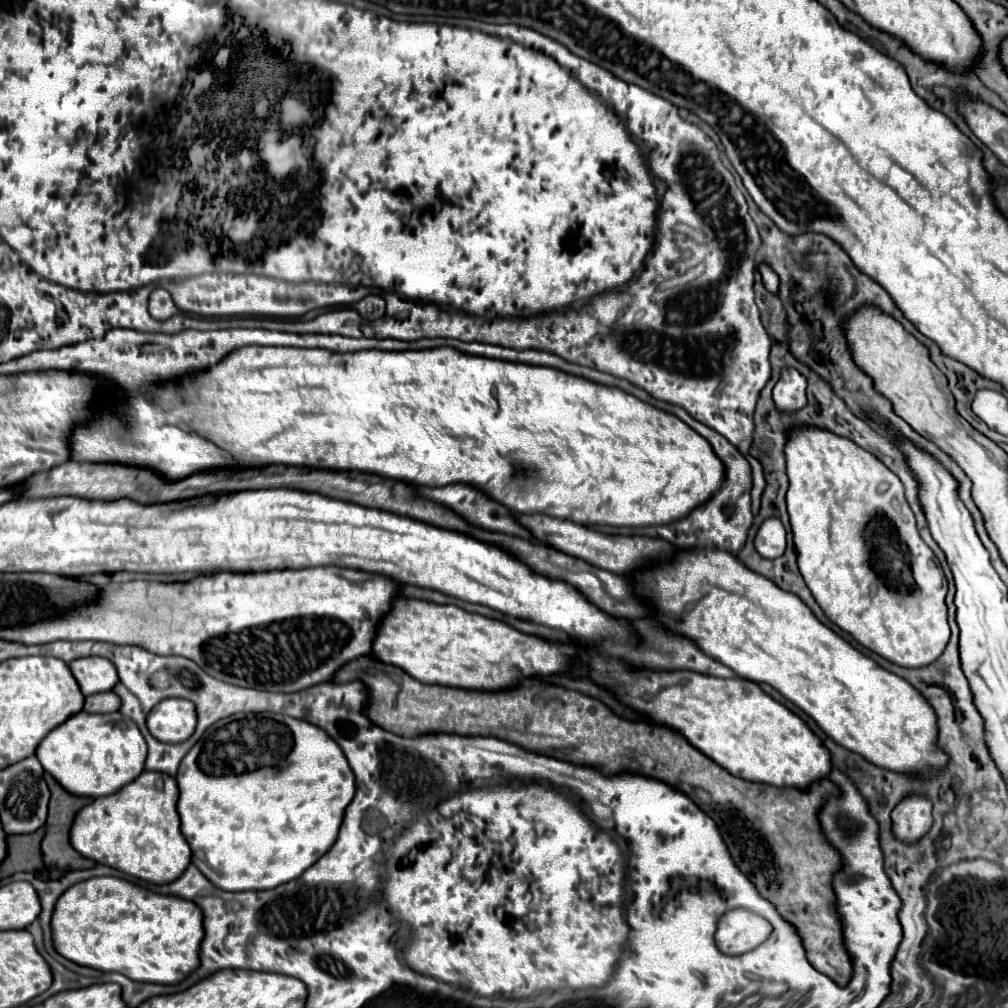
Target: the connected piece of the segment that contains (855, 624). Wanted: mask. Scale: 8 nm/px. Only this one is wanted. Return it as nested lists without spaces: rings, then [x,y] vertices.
[[[796,428],[788,436],[786,444],[786,460],[788,460],[788,478],[790,478],[790,488],[788,488],[788,514],[790,514],[790,524],[794,532],[794,546],[798,554],[798,568],[800,574],[804,576],[812,596],[824,610],[830,622],[834,622],[838,628],[848,632],[854,640],[858,640],[864,648],[880,654],[882,658],[898,664],[898,666],[908,666],[908,668],[920,668],[932,664],[946,648],[948,638],[950,638],[950,626],[946,622],[946,586],[944,586],[944,572],[938,568],[934,552],[924,544],[924,540],[918,534],[914,512],[910,510],[906,498],[904,498],[904,486],[896,478],[894,472],[890,472],[874,454],[866,452],[864,448],[852,444],[850,440],[844,440],[842,436],[832,436],[830,432],[818,430],[818,428]]]

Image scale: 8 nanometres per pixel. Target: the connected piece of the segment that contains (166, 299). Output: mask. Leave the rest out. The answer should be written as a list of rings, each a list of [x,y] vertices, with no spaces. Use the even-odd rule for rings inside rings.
[[[156,288],[156,290],[150,294],[148,312],[150,312],[150,316],[156,318],[156,320],[168,320],[170,316],[180,314],[180,310],[176,308],[176,304],[172,302],[172,296],[170,296],[166,290],[162,290],[162,288]]]

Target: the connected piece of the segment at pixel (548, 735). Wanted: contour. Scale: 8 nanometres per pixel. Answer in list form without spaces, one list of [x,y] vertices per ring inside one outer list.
[[[368,656],[348,662],[340,672],[336,672],[334,682],[350,682],[360,680],[370,690],[370,706],[368,716],[374,724],[382,724],[384,730],[398,734],[398,736],[426,736],[426,734],[458,734],[458,736],[494,736],[506,742],[512,742],[528,752],[548,754],[556,760],[564,760],[570,764],[590,766],[596,768],[604,776],[614,774],[640,774],[646,778],[660,780],[674,790],[686,794],[702,812],[706,812],[716,826],[720,828],[720,834],[730,846],[730,854],[736,860],[738,868],[750,876],[750,880],[756,884],[758,892],[770,900],[778,912],[796,924],[808,962],[820,970],[822,974],[836,980],[840,986],[846,986],[846,982],[852,976],[852,964],[850,954],[844,948],[842,942],[842,926],[834,908],[834,892],[830,886],[832,874],[840,868],[840,856],[836,850],[826,844],[820,824],[818,824],[818,810],[826,802],[828,794],[838,794],[838,788],[830,780],[816,780],[806,790],[798,788],[780,788],[780,792],[774,786],[768,784],[756,784],[742,778],[732,776],[728,770],[712,762],[708,756],[704,756],[700,750],[690,746],[678,732],[670,728],[658,728],[642,722],[628,722],[620,716],[616,716],[606,704],[602,704],[596,698],[590,698],[586,694],[580,694],[576,690],[568,690],[564,686],[538,682],[538,680],[524,680],[514,690],[500,690],[500,692],[476,692],[476,690],[462,690],[462,688],[448,688],[448,686],[436,686],[436,684],[422,684],[416,678],[412,678],[408,672],[404,672],[398,666],[384,664],[378,660],[370,660]]]

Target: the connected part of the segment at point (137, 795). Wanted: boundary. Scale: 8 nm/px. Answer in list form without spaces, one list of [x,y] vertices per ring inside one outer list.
[[[144,770],[120,792],[96,798],[92,804],[84,806],[70,830],[70,842],[86,858],[152,884],[168,884],[176,880],[192,860],[190,846],[180,830],[176,802],[176,778]]]

